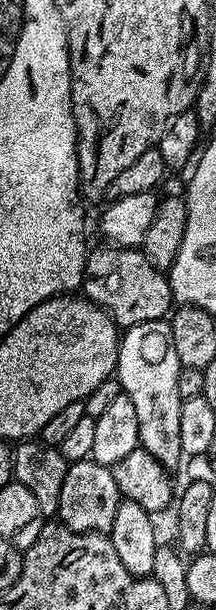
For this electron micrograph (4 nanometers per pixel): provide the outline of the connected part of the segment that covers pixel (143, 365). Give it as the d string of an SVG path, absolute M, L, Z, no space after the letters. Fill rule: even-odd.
M166 320L134 325L122 334L119 362L115 364L119 385L122 392L126 393L129 399L133 399L133 407L137 407L141 448L149 451L149 455L153 455L153 459L160 461L168 471L174 470L174 465L179 465L184 456L179 418L181 402L177 391L180 368L175 348L169 339L169 325Z

